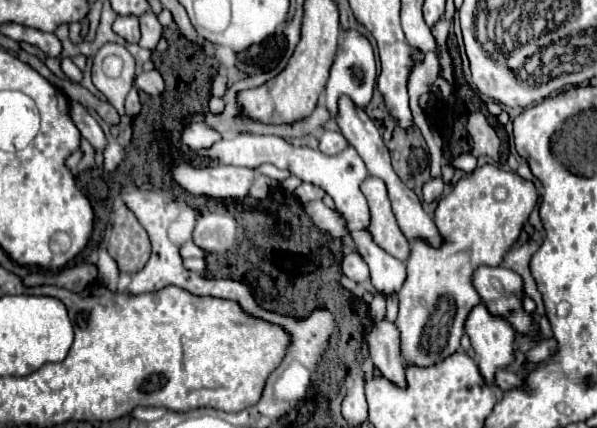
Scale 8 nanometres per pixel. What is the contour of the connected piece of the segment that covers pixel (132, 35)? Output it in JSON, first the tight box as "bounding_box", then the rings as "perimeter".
{"bounding_box":[114,17,140,43],"perimeter":[[[116,17],[114,21],[114,31],[124,37],[128,43],[138,43],[140,41],[140,25],[138,25],[138,17]]]}

